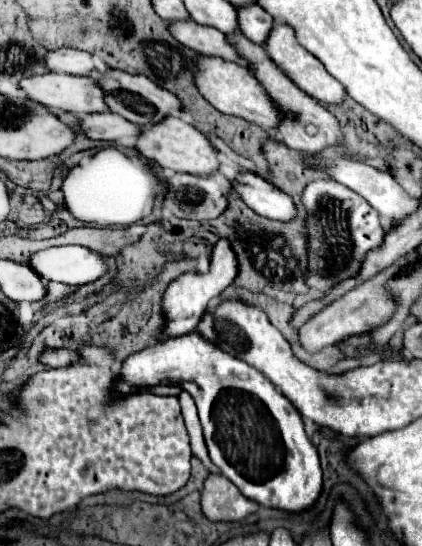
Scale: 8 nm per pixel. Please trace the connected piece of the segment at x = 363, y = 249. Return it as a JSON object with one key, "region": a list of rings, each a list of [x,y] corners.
{"region":[[[316,180],[306,186],[302,194],[302,202],[306,204],[308,210],[308,260],[310,260],[310,270],[308,270],[308,286],[310,290],[318,292],[328,292],[334,284],[346,280],[348,276],[354,276],[360,268],[360,262],[364,254],[372,248],[378,248],[382,244],[384,232],[382,232],[382,222],[380,214],[354,190],[342,186],[342,184],[330,184],[330,180]]]}

